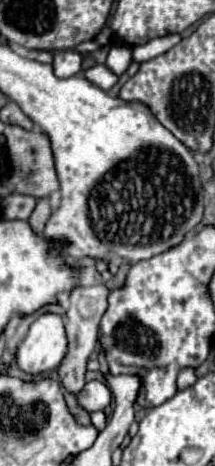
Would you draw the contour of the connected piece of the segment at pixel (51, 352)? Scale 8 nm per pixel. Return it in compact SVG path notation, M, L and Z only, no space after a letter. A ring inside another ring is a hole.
M42 314L30 326L28 336L16 350L16 364L28 374L42 374L58 368L68 350L64 320L58 314Z

